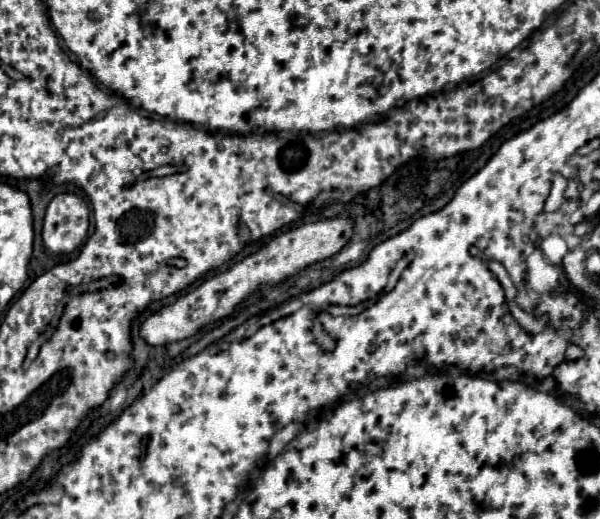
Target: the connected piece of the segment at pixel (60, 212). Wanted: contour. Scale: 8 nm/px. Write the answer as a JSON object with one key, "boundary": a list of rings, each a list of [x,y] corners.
{"boundary":[[[72,192],[54,196],[46,208],[42,230],[46,250],[52,254],[66,254],[78,248],[88,234],[88,218],[88,204],[80,196]]]}

